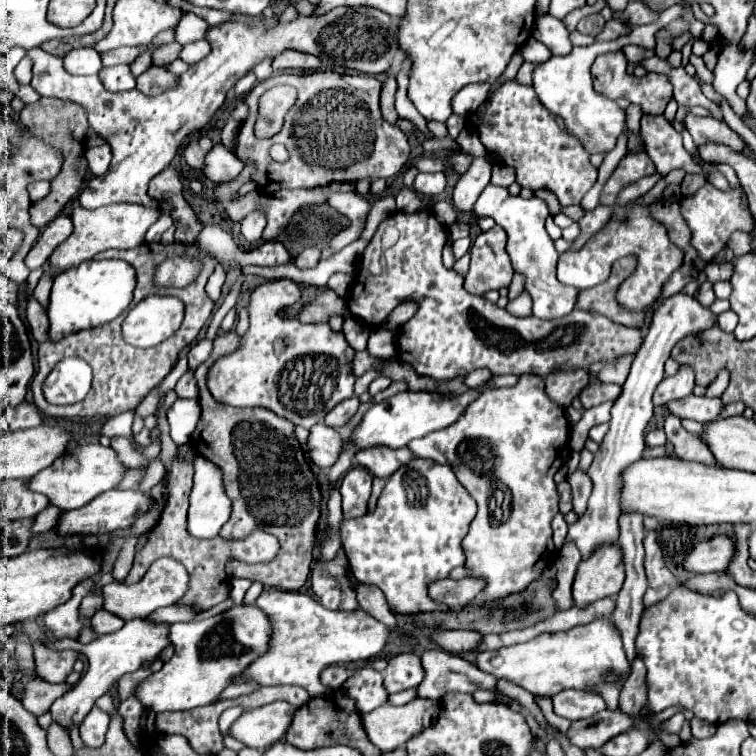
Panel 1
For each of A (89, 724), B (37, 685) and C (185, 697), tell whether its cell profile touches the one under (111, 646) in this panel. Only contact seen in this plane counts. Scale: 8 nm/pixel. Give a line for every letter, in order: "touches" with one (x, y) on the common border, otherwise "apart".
A: touches (86, 714)
B: touches (59, 697)
C: touches (169, 634)

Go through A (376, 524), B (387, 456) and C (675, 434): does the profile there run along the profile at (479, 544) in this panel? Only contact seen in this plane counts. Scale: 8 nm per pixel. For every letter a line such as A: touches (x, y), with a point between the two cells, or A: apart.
A: touches (475, 513)
B: touches (411, 451)
C: apart

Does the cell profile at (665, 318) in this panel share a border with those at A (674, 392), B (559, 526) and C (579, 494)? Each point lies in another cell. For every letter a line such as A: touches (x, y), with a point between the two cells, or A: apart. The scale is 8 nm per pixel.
A: touches (653, 393)
B: touches (566, 534)
C: touches (590, 494)

